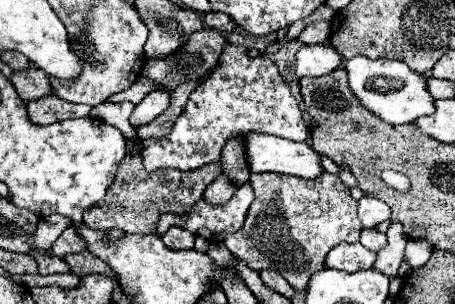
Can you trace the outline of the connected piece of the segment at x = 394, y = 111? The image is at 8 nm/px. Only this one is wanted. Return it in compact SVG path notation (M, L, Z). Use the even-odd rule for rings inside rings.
M353 57L345 63L349 73L351 91L361 99L361 103L381 117L387 123L413 123L423 115L431 115L435 111L435 99L427 91L425 75L411 71L403 61L387 61L387 59L367 59L367 57Z

